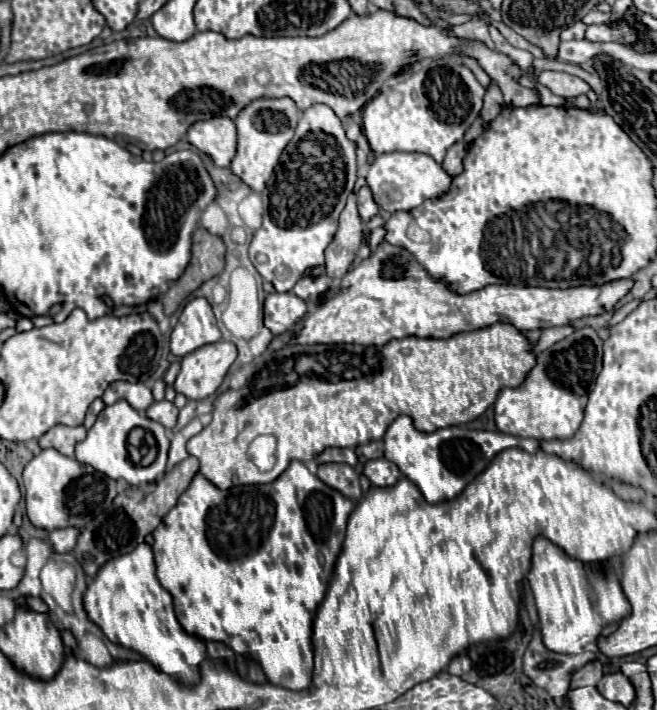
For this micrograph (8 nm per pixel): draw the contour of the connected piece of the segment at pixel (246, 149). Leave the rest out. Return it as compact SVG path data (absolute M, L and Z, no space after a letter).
M279 98L279 100L257 100L251 102L241 114L237 116L237 154L231 162L231 170L235 176L239 176L253 192L263 192L267 180L273 174L275 164L279 162L281 150L289 144L293 138L293 130L299 120L299 110L293 106L291 98Z

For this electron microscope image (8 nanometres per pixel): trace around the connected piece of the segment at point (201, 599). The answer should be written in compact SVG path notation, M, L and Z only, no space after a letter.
M293 460L289 464L289 468L271 484L261 484L261 486L233 486L229 490L221 490L217 488L213 482L209 482L203 474L195 474L195 478L191 480L189 488L179 496L177 506L161 520L161 524L155 528L153 532L153 554L155 554L155 564L157 564L157 578L161 582L161 586L173 596L173 604L175 604L175 614L177 620L181 624L181 628L195 636L195 638L203 638L203 640L213 640L213 642L223 642L227 644L235 654L243 654L243 656L253 656L267 680L275 686L281 688L289 688L289 690L307 690L313 682L313 618L317 614L317 608L325 596L327 584L325 578L331 576L333 566L337 562L337 556L341 552L341 542L345 538L345 526L349 520L349 514L353 512L353 502L345 496L341 496L337 490L329 488L327 484L323 484L315 474L309 472L309 468L299 462Z

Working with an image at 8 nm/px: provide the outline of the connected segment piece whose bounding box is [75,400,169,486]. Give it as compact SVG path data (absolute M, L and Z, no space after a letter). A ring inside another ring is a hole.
M125 400L113 404L113 406L107 406L97 422L93 424L93 428L87 432L87 438L83 442L79 442L75 446L75 458L81 462L81 464L91 464L97 472L113 478L113 480L119 480L123 478L129 486L139 486L139 484L147 484L147 482L153 482L157 480L159 476L165 474L165 464L167 464L167 450L169 450L169 440L165 436L165 428L147 418L145 414L133 410ZM133 428L143 428L147 432L153 434L155 442L157 442L157 456L155 460L149 464L149 466L135 466L129 458L129 452L127 452L127 434L133 430Z

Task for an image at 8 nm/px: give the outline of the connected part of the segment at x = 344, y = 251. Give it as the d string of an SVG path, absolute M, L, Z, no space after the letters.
M349 194L347 204L341 212L339 218L339 228L337 234L333 236L333 242L325 250L325 264L327 264L327 274L335 280L343 278L355 260L357 248L361 244L361 230L363 222L357 212L355 204L355 194Z

